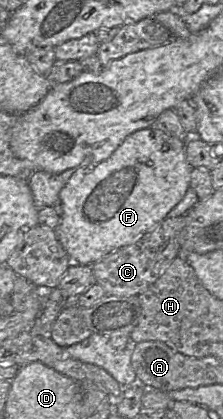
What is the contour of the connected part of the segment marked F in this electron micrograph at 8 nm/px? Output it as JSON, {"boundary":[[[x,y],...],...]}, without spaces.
{"boundary":[[[152,127],[140,129],[127,136],[108,159],[96,165],[86,165],[84,167],[80,166],[76,168],[75,172],[72,174],[66,185],[61,189],[59,193],[59,208],[62,209],[62,214],[59,225],[55,229],[58,241],[70,257],[70,265],[77,264],[82,266],[91,266],[114,250],[137,242],[141,237],[143,237],[147,232],[154,229],[167,217],[167,214],[176,204],[181,201],[188,188],[190,187],[191,172],[193,167],[188,163],[185,153],[185,143],[190,139],[189,136],[190,135],[187,133],[184,142],[177,137],[171,136],[161,130],[154,129]]]}

